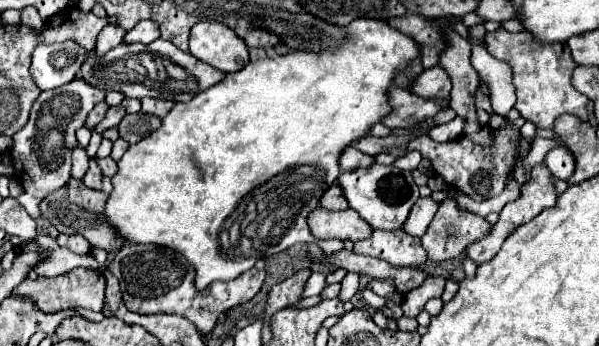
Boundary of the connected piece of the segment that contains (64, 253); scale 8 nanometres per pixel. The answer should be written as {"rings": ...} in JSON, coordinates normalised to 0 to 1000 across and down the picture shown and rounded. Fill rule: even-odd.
{"rings":[[[65,679],[58,691],[65,702],[65,714],[72,720],[85,720],[85,743],[78,754],[68,754],[58,766],[58,789],[65,801],[95,801],[95,795],[105,795],[105,789],[115,789],[129,772],[145,772],[145,777],[169,777],[169,766],[152,743],[152,737],[125,737],[119,731],[115,720],[105,720],[95,708],[92,691],[85,691],[82,679]]]}

